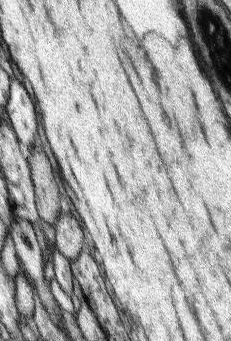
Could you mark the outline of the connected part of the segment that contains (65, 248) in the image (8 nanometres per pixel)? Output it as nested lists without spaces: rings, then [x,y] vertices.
[[[63,214],[55,226],[57,231],[57,249],[63,252],[70,260],[76,262],[87,249],[85,231],[81,223],[74,216]]]

